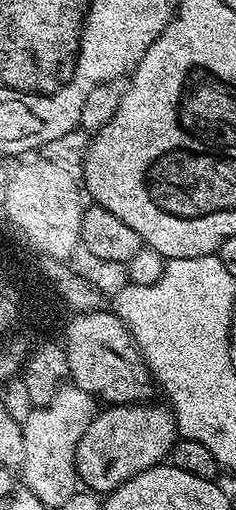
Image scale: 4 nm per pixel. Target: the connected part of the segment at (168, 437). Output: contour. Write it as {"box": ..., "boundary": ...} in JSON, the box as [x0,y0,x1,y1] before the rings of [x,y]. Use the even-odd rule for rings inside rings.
{"box":[77,403,179,494],"boundary":[[[149,403],[114,404],[102,407],[94,416],[91,426],[87,426],[77,447],[77,479],[88,491],[108,494],[135,474],[153,468],[168,457],[169,451],[179,439],[177,420],[168,407],[160,408],[157,404]]]}

